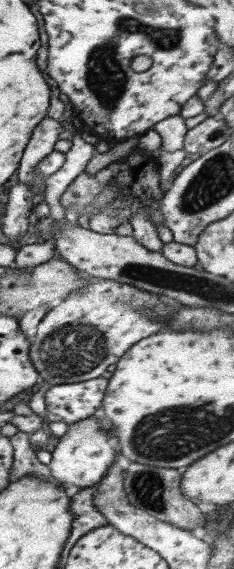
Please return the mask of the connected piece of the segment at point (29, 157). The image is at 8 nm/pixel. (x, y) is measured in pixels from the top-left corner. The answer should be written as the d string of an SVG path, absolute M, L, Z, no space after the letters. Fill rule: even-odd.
M46 116L34 129L28 146L24 149L18 169L18 182L26 184L35 192L37 200L44 196L44 179L37 174L37 164L54 150L60 132L64 132L60 122Z

